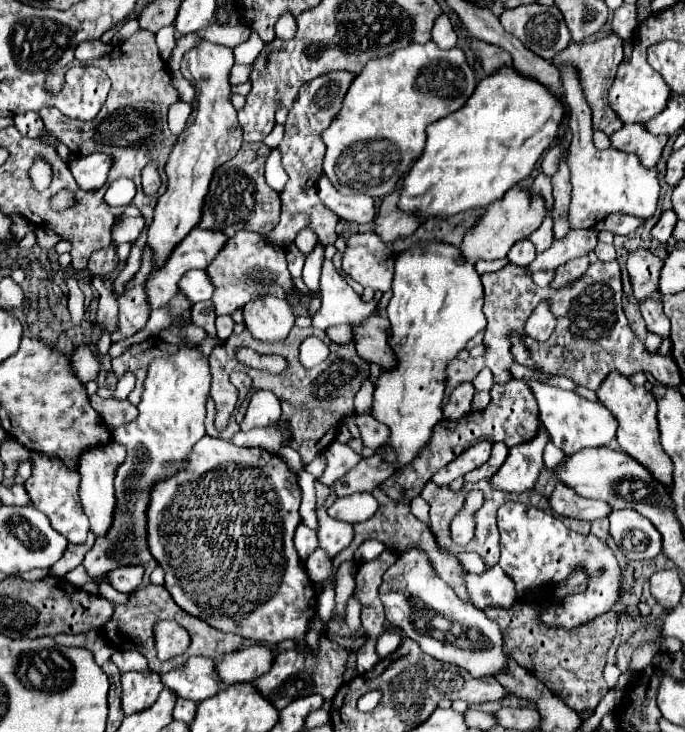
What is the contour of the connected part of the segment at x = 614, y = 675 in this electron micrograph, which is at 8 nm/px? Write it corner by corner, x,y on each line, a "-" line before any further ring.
610,664
606,665
603,675
606,683
608,684
609,690
612,690
621,675
621,671
616,664

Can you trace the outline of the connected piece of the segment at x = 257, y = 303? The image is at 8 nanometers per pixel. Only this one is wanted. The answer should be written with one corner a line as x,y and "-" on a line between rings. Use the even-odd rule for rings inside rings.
259,297
245,305
243,319
247,331
263,343
283,341
291,327
295,327
295,315
291,305
277,297

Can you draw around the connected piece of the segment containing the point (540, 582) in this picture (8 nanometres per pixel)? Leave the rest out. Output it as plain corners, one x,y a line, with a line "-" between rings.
519,501
505,503
497,511
497,525
501,533
499,567
505,571
505,575
509,575
515,581
519,599
525,597
525,593
537,593
545,585
561,585
561,581
567,581
567,575
575,573
577,569
581,569
587,575
587,589
583,593
567,595
561,601
539,605
539,617
545,625
569,631
613,609
621,595
623,573
607,541
601,541
593,533
575,533
551,513
545,513
529,503

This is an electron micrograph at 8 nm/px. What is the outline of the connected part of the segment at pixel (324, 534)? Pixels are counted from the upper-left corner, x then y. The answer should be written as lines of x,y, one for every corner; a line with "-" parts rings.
319,521
319,545
335,557
353,541
353,525
347,521

